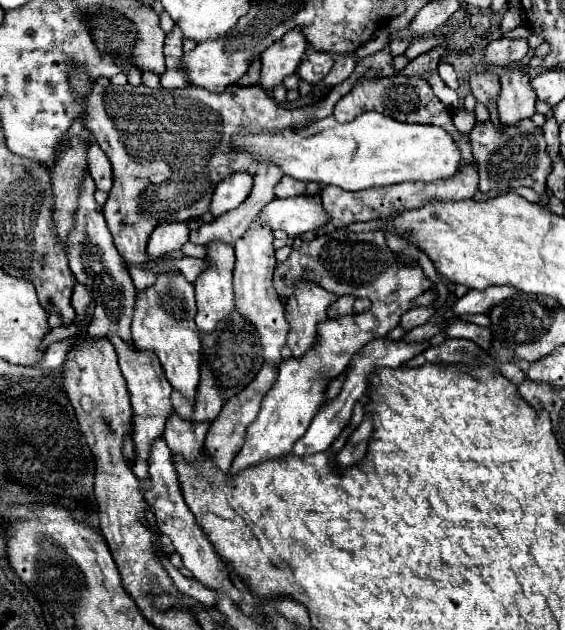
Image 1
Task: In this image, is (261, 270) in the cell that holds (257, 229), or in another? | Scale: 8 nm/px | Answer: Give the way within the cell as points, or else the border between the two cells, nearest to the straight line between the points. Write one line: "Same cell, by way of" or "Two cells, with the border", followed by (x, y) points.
Same cell, by way of (257, 250)

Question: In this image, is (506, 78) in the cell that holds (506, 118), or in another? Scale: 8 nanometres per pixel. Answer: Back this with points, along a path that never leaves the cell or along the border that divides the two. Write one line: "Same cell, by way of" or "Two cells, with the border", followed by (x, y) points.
Same cell, by way of (510, 98)

